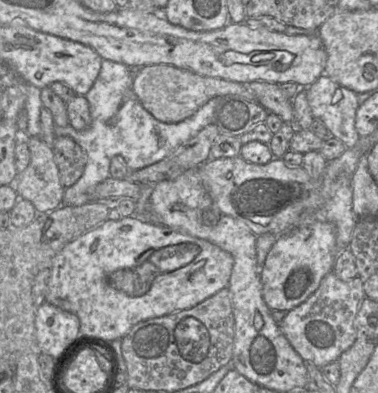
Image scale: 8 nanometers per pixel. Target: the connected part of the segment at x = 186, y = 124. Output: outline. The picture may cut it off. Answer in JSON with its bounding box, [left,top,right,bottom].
[55,59,221,206]

